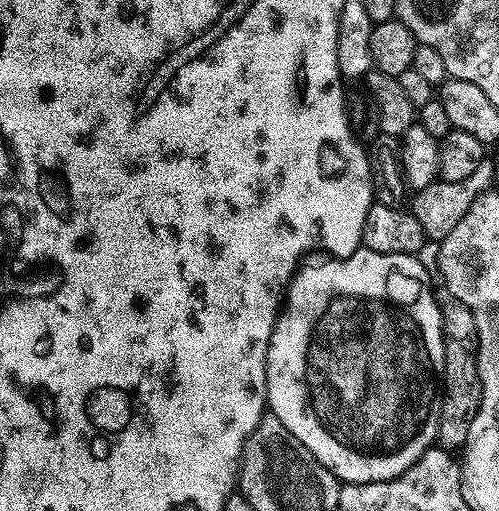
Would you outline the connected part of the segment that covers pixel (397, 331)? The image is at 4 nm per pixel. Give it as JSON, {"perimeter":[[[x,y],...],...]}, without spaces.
{"perimeter":[[[365,246],[350,256],[326,258],[323,264],[310,264],[299,267],[284,293],[284,303],[274,323],[272,338],[266,355],[266,403],[269,415],[280,418],[292,434],[339,481],[348,484],[371,484],[384,482],[404,474],[424,455],[429,448],[435,447],[438,439],[438,423],[442,417],[442,398],[444,389],[444,342],[442,336],[442,315],[438,309],[435,289],[430,289],[430,276],[417,255],[380,254]]]}

